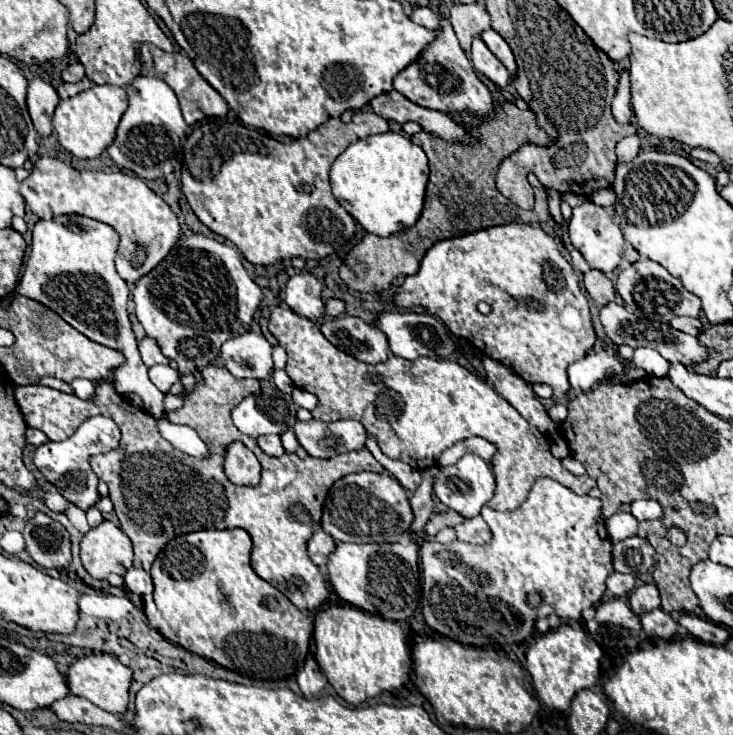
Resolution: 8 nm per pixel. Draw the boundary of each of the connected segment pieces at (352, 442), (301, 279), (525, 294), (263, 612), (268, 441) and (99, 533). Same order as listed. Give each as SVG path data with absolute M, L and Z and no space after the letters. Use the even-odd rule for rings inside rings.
M355 419L341 421L297 421L293 427L301 447L317 459L329 459L347 451L365 449L367 431Z
M311 273L295 275L287 281L285 287L285 303L301 317L311 321L325 315L325 305L321 301L319 281Z
M509 223L509 225L499 225L499 227L489 227L489 229L481 229L477 233L471 233L471 235L463 235L463 237L455 237L455 239L443 239L443 241L437 241L423 257L421 265L419 265L419 271L411 277L405 277L405 281L397 287L397 293L393 295L393 301L399 305L399 307L413 307L413 305L419 305L423 309L427 309L427 313L439 317L447 327L449 331L455 335L455 337L461 337L461 339L467 339L469 343L473 343L475 349L479 349L483 355L503 363L505 367L509 367L515 375L523 377L527 383L547 383L553 387L553 395L555 399L563 399L565 393L569 391L569 379L567 379L567 367L573 363L573 361L579 361L583 359L595 345L595 329L593 329L593 323L591 323L591 315L589 315L589 305L587 305L587 297L583 293L583 289L579 287L579 277L575 277L575 271L573 267L561 257L555 241L541 229L541 227L533 227L529 223ZM479 301L485 301L491 305L491 313L489 315L481 315L477 311L477 303Z
M203 529L169 541L153 561L151 579L155 585L155 606L146 606L144 612L151 628L159 631L171 643L177 643L203 659L215 661L217 665L249 679L287 679L293 677L305 663L314 624L311 617L303 615L281 591L263 581L251 569L249 555L251 537L245 529Z
M263 435L263 437L257 437L257 443L259 443L259 447L261 447L267 455L281 457L281 455L285 453L279 435Z
M103 521L81 539L81 563L93 579L107 575L123 575L133 563L133 547L129 537L111 521Z

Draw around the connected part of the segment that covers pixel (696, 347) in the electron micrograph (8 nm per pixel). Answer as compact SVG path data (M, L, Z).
M607 303L601 309L601 323L603 323L605 335L615 345L629 345L633 349L637 349L637 347L653 347L669 363L677 363L679 361L683 365L691 365L691 363L703 363L707 359L707 347L701 345L697 337L681 333L681 331L673 329L671 325L657 323L657 321L647 321L647 317L637 317L637 315L629 313L625 307L621 307L617 303Z

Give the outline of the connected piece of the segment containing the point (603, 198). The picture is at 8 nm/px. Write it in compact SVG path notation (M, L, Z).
M597 189L595 193L591 193L589 199L591 199L595 205L609 207L609 205L613 205L613 203L617 201L617 195L615 195L613 189Z

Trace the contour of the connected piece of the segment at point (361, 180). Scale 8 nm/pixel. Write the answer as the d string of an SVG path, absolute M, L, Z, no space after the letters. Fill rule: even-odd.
M381 133L351 143L331 167L331 189L347 213L369 233L387 237L417 223L429 177L427 155L407 135Z

